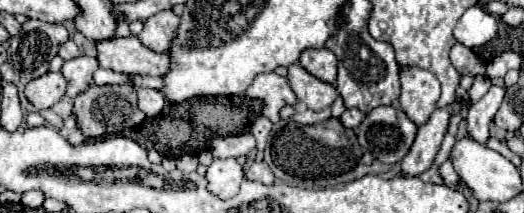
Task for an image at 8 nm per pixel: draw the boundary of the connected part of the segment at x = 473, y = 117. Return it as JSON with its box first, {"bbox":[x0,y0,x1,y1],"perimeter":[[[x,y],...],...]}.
{"bbox":[467,86,507,144],"perimeter":[[[491,86],[489,92],[471,106],[467,114],[467,126],[469,126],[469,138],[483,144],[489,138],[489,124],[493,116],[497,114],[497,108],[501,106],[501,100],[505,98],[507,88],[503,86]]]}

